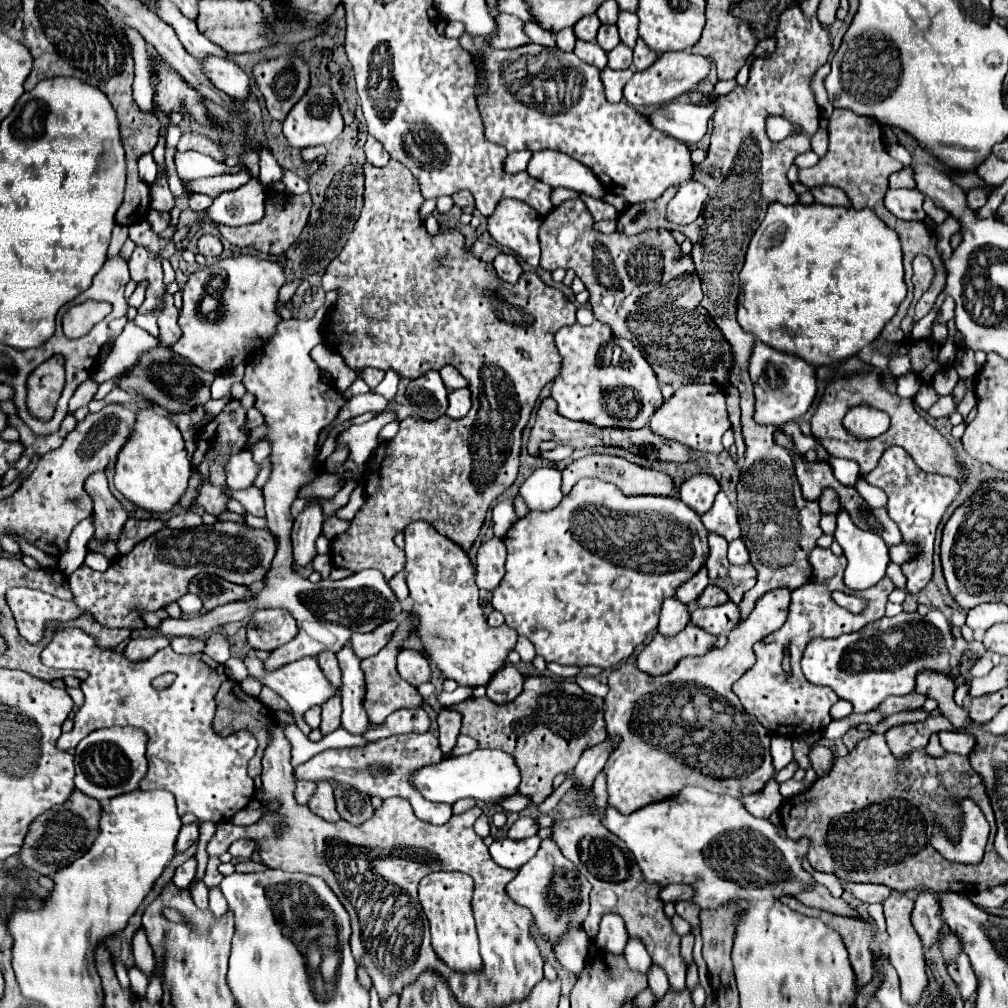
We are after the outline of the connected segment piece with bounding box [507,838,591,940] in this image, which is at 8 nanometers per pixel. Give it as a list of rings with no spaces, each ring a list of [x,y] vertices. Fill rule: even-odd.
[[[551,838],[541,840],[537,854],[507,884],[507,894],[511,900],[531,910],[535,916],[535,926],[545,940],[559,936],[559,932],[563,932],[571,920],[575,920],[575,924],[583,924],[589,914],[589,890],[591,884],[577,872],[575,864],[561,854],[559,846]]]

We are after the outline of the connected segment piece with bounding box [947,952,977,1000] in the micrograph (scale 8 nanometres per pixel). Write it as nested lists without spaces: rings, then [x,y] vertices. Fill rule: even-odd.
[[[963,952],[963,954],[961,954],[953,964],[949,964],[947,968],[949,968],[949,976],[955,980],[961,996],[963,996],[965,1000],[971,998],[971,996],[975,994],[975,990],[977,990],[977,976],[975,976],[975,972],[973,972],[973,968],[971,968],[971,964],[969,964],[967,954]]]

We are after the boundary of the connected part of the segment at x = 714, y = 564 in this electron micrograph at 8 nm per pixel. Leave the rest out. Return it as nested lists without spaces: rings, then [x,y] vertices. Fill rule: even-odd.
[[[713,532],[709,534],[709,556],[705,566],[709,570],[709,580],[723,586],[735,604],[739,604],[751,586],[755,586],[755,568],[751,564],[733,566],[727,560],[727,540]]]

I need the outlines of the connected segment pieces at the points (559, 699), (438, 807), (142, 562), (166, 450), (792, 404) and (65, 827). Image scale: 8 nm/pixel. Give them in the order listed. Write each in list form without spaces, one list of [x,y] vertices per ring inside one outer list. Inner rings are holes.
[[[551,676],[525,678],[523,692],[509,704],[491,704],[491,700],[487,700],[485,696],[485,698],[467,698],[465,702],[455,704],[451,708],[459,708],[459,712],[463,712],[461,732],[475,738],[479,748],[499,748],[515,758],[523,778],[519,786],[519,794],[533,796],[535,804],[541,804],[553,792],[553,778],[557,774],[573,770],[581,754],[587,748],[591,748],[591,744],[607,738],[605,720],[603,720],[605,702],[601,698],[583,692],[575,682],[561,682],[561,680],[553,680]]]
[[[423,732],[423,734],[399,734],[399,736],[389,736],[377,742],[369,742],[365,746],[353,746],[353,748],[341,748],[341,750],[325,750],[315,754],[309,762],[301,764],[295,770],[297,780],[335,780],[343,784],[351,784],[353,788],[361,790],[367,796],[379,796],[381,800],[401,796],[405,798],[411,806],[413,812],[419,820],[441,826],[451,818],[451,806],[449,804],[436,804],[425,800],[419,790],[411,784],[413,772],[427,764],[437,764],[443,760],[443,752],[439,748],[439,740],[433,732]]]
[[[217,522],[215,526],[201,524],[191,530],[163,528],[147,540],[139,542],[127,556],[113,560],[105,574],[79,566],[67,576],[73,598],[67,602],[55,602],[55,596],[25,587],[7,590],[7,604],[15,616],[21,636],[31,644],[43,638],[43,626],[47,620],[71,622],[81,614],[91,614],[99,624],[107,628],[143,630],[143,612],[159,610],[187,594],[187,582],[201,572],[217,574],[233,584],[251,586],[265,578],[271,568],[277,550],[277,538],[267,528],[257,530],[245,522]]]
[[[153,408],[137,410],[133,430],[117,454],[115,486],[135,506],[151,512],[169,512],[183,492],[191,476],[191,464],[177,424],[169,416],[157,414]]]
[[[755,340],[755,346],[749,356],[749,376],[755,386],[755,398],[757,398],[755,420],[759,420],[759,424],[787,422],[803,416],[813,404],[817,394],[815,370],[805,360],[801,360],[799,356],[783,354],[759,340]]]
[[[75,790],[63,804],[43,812],[31,822],[29,832],[25,834],[25,842],[19,850],[21,864],[27,870],[35,870],[41,876],[53,878],[53,874],[59,868],[73,864],[77,858],[81,858],[91,848],[93,840],[99,834],[99,816],[101,816],[99,802]]]

